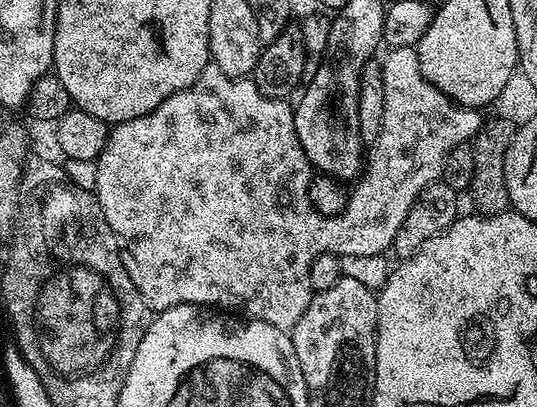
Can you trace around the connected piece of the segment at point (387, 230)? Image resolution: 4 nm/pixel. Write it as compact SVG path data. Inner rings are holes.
M393 48L387 54L389 56L383 57L382 60L384 78L382 130L371 149L372 157L370 155L367 157L366 167L355 185L357 186L356 192L354 188L349 195L348 205L344 207L344 212L337 216L323 216L318 214L318 210L314 210L314 206L310 206L308 191L314 169L298 142L293 105L287 99L275 100L264 96L256 89L251 79L235 80L222 74L214 63L207 64L202 74L198 74L198 78L190 87L178 94L170 94L170 98L163 100L153 112L127 120L124 124L117 124L109 131L106 146L95 160L98 178L94 195L100 203L106 222L126 245L126 252L130 257L132 280L136 283L136 288L142 294L148 309L153 313L164 312L167 308L173 308L179 304L219 306L221 309L241 308L244 311L241 313L245 317L261 320L275 328L291 330L310 305L313 295L310 286L310 266L314 266L314 258L318 258L318 254L329 252L339 257L344 255L384 256L391 249L392 243L396 241L398 230L402 230L402 222L406 222L406 214L410 214L410 206L414 206L418 194L422 194L426 186L437 183L444 176L444 165L448 162L448 155L454 149L467 145L471 141L481 126L482 116L475 108L461 108L446 93L440 92L433 84L426 82L418 66L415 48Z

